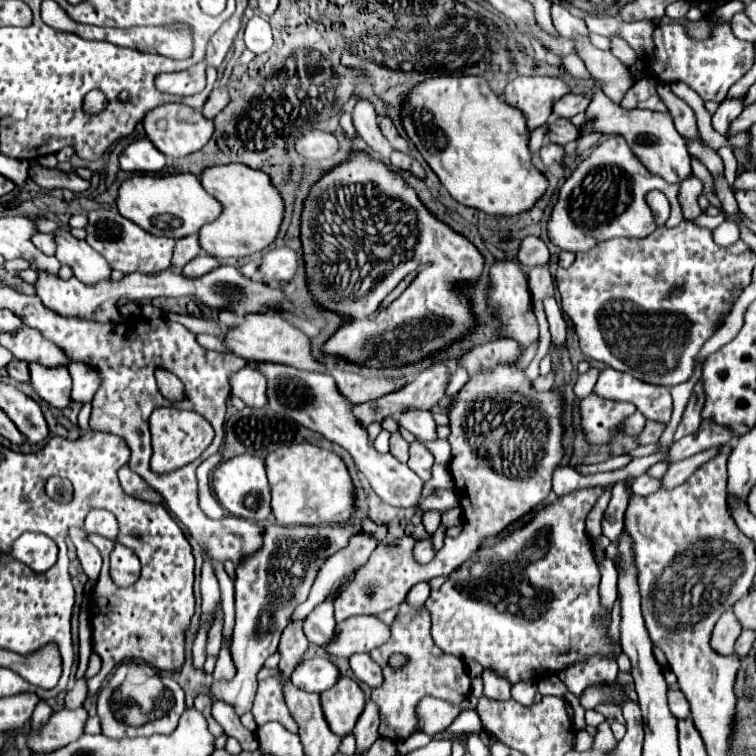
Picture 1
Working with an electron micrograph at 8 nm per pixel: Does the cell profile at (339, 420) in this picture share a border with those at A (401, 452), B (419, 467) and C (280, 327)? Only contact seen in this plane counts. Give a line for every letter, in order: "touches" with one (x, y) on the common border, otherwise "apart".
A: touches (397, 457)
B: touches (415, 473)
C: touches (294, 367)

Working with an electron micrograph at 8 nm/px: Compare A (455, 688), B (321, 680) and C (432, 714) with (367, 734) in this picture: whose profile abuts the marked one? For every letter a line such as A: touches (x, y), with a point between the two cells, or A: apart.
A: touches (379, 715)
B: apart
C: apart

